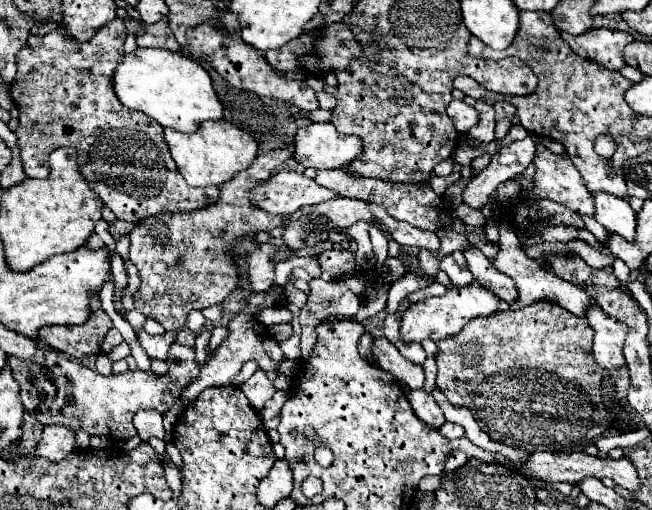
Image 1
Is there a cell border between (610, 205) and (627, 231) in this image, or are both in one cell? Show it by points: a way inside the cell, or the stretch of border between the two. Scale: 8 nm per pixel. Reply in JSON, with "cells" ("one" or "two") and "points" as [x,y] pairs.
{"cells":"one","points":[[615,217]]}

